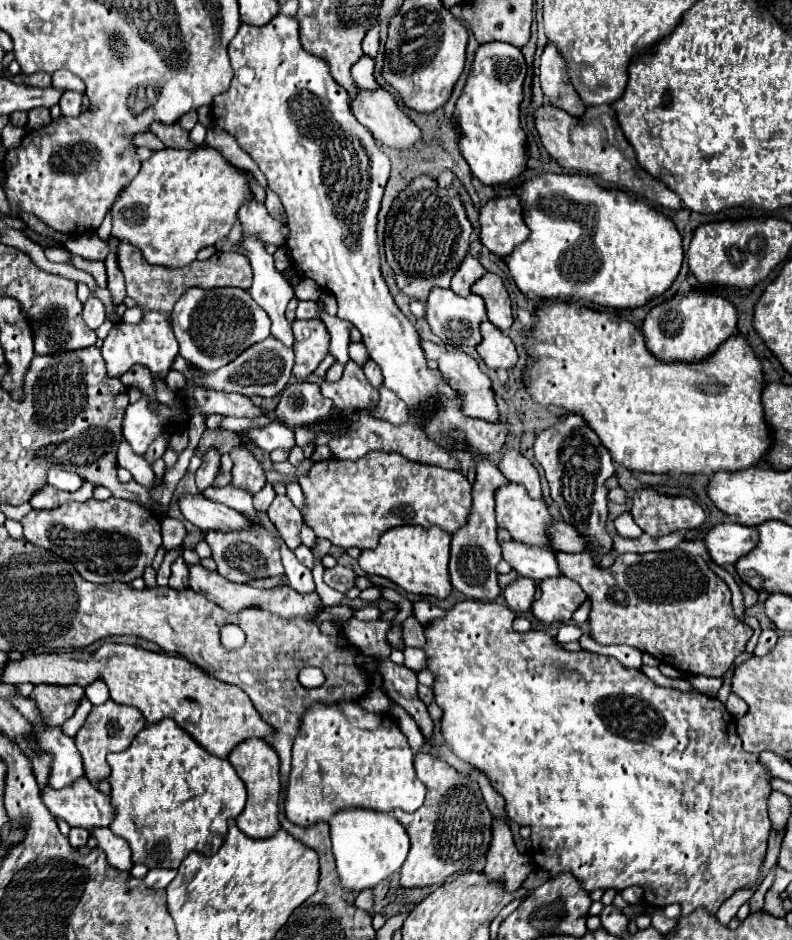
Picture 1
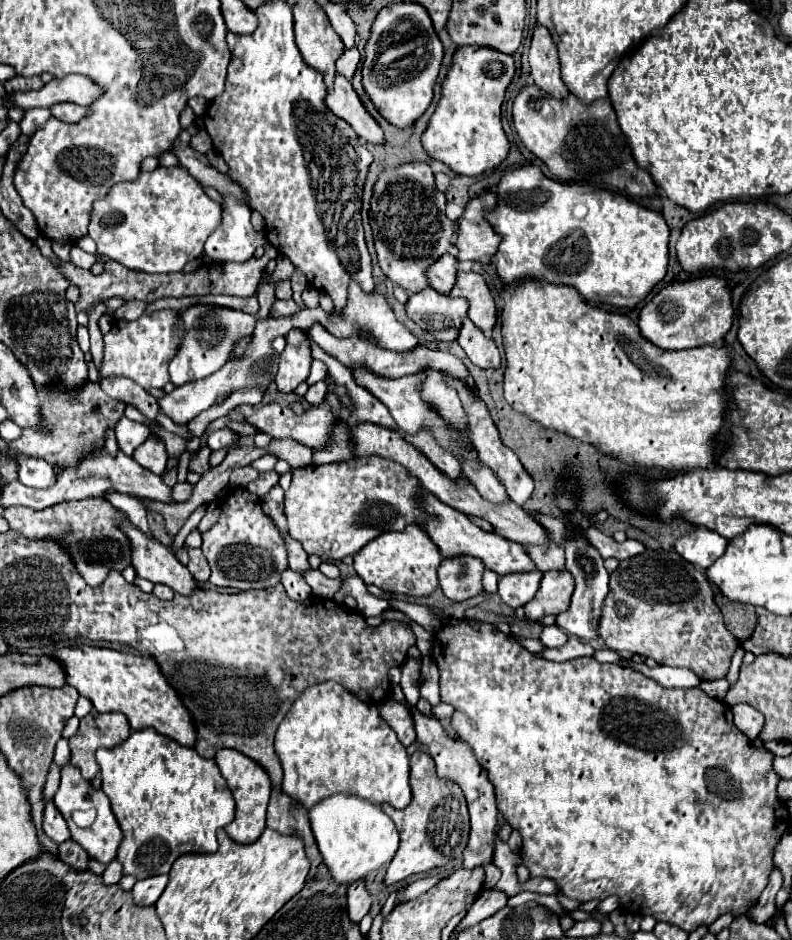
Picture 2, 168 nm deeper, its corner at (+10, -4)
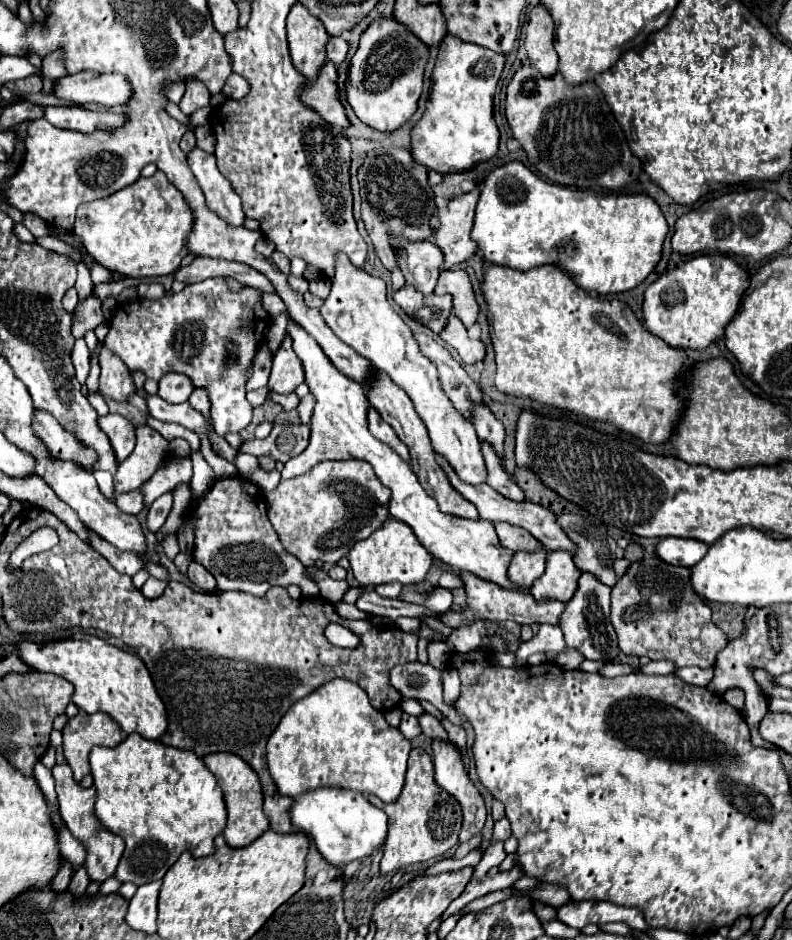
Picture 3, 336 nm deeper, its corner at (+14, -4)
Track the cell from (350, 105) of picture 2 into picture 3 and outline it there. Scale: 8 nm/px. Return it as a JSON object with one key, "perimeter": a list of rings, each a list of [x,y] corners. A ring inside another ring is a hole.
{"perimeter":[[[326,61],[322,65],[322,71],[318,71],[318,79],[306,81],[300,91],[302,103],[306,103],[310,109],[314,109],[328,125],[336,125],[340,129],[346,129],[350,123],[346,119],[344,107],[336,93],[336,67],[334,63]]]}

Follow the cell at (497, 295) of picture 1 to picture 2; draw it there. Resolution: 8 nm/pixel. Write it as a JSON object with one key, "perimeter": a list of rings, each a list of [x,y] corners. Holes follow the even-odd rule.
{"perimeter":[[[458,273],[456,285],[450,291],[452,297],[466,297],[470,301],[468,317],[474,325],[478,325],[482,331],[492,331],[496,325],[496,303],[492,299],[492,293],[478,273]]]}

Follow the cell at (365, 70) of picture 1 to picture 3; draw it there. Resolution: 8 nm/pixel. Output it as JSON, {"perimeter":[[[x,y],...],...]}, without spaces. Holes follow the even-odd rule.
{"perimeter":[[[330,37],[326,45],[326,55],[334,65],[340,65],[348,53],[348,43],[342,37]]]}

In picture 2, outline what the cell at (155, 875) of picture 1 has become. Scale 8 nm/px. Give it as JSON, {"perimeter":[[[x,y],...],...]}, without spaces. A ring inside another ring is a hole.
{"perimeter":[[[158,875],[158,877],[136,881],[136,885],[132,889],[134,903],[136,905],[152,905],[152,903],[156,903],[158,897],[162,895],[166,883],[168,883],[168,875]]]}

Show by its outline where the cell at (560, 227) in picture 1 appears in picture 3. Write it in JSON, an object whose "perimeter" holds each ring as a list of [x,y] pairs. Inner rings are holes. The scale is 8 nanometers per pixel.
{"perimeter":[[[510,161],[496,167],[484,181],[476,207],[472,239],[476,241],[484,259],[494,265],[520,271],[540,265],[556,265],[568,271],[582,289],[596,295],[610,295],[640,285],[654,271],[662,255],[666,233],[668,223],[658,203],[650,195],[568,189],[564,185],[546,183],[520,161]]]}

